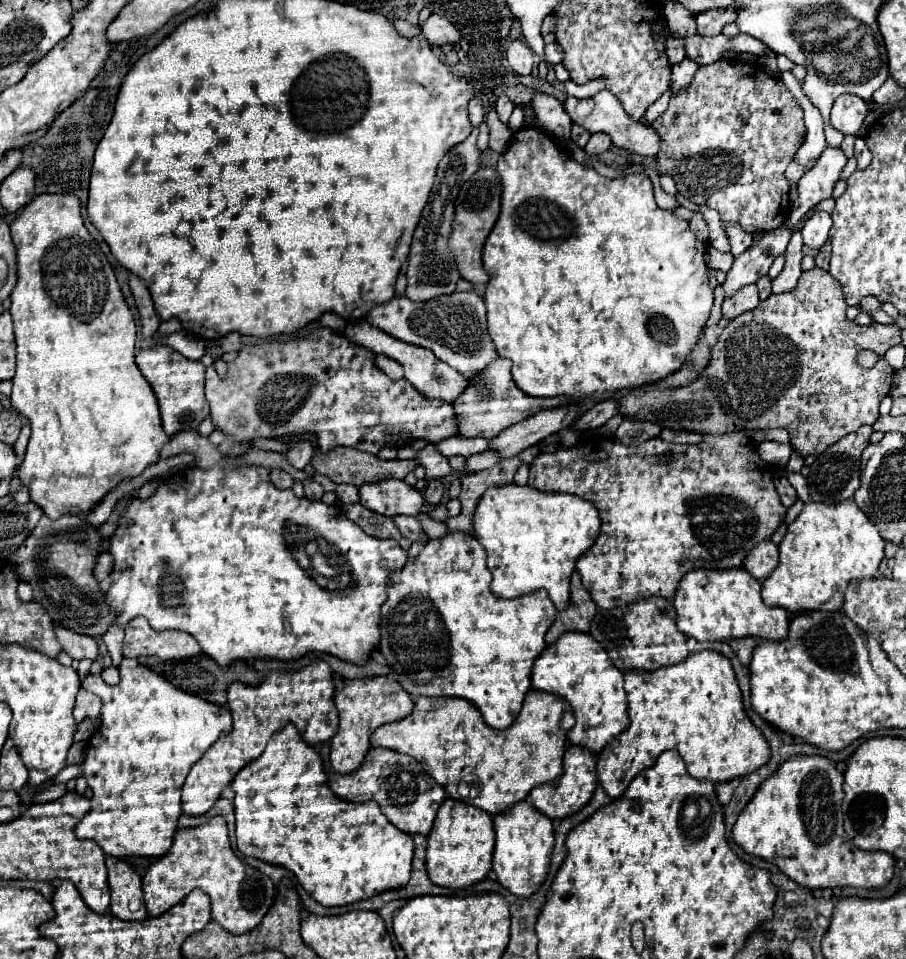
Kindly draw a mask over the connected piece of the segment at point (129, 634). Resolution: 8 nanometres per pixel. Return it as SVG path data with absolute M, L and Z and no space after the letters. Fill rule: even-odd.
M143 617L125 625L123 657L155 655L163 661L181 661L203 655L197 641L183 631L155 631Z

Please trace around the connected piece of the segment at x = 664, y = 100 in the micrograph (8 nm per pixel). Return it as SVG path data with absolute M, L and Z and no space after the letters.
M665 91L665 93L648 108L644 117L649 124L666 111L670 98L671 93L669 93L669 91Z

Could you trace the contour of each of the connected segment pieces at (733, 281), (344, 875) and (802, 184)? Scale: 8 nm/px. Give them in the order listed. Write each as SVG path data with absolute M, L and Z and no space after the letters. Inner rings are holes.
M779 227L765 233L761 241L753 243L745 253L741 253L735 259L733 269L727 273L727 279L723 283L725 297L733 295L737 289L751 285L759 277L767 275L775 257L785 253L789 239L791 239L791 231L787 227Z
M293 725L273 735L263 755L245 765L231 787L235 791L237 849L247 857L293 871L303 889L323 907L351 905L409 883L415 849L411 835L393 827L373 801L349 803L333 797L319 753L299 737Z
M827 147L821 153L821 157L817 159L817 165L799 179L799 185L797 185L799 205L791 211L791 215L787 219L789 227L797 225L797 221L809 209L813 209L813 205L817 205L823 199L829 199L833 195L833 187L839 181L845 163L847 163L847 157L843 155L841 149Z

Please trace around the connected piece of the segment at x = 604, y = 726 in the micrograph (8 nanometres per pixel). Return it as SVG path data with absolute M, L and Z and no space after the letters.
M565 633L557 645L549 645L533 667L533 687L555 693L569 701L575 713L575 727L567 733L573 745L581 745L591 753L599 753L609 741L617 739L627 727L627 693L623 689L623 673L609 661L609 655L587 633Z

